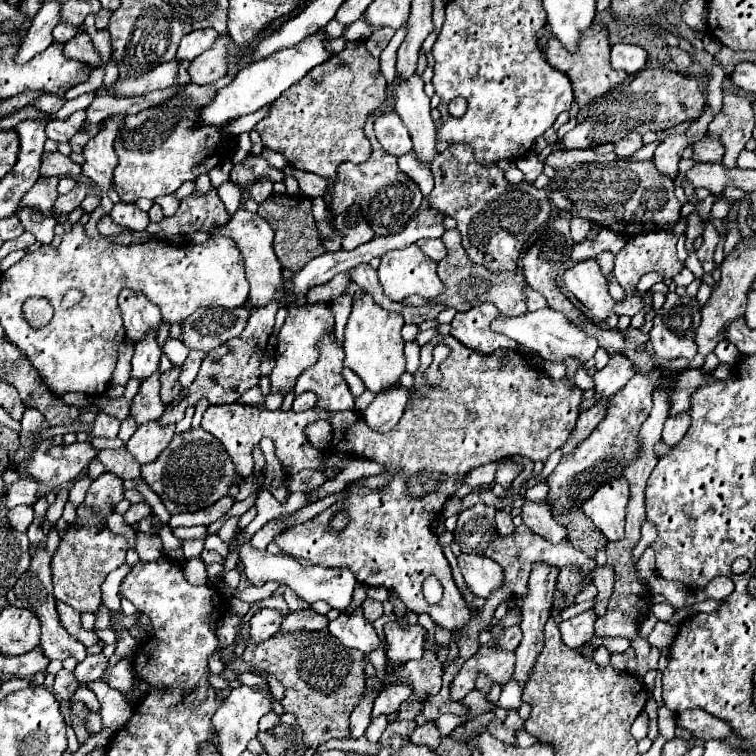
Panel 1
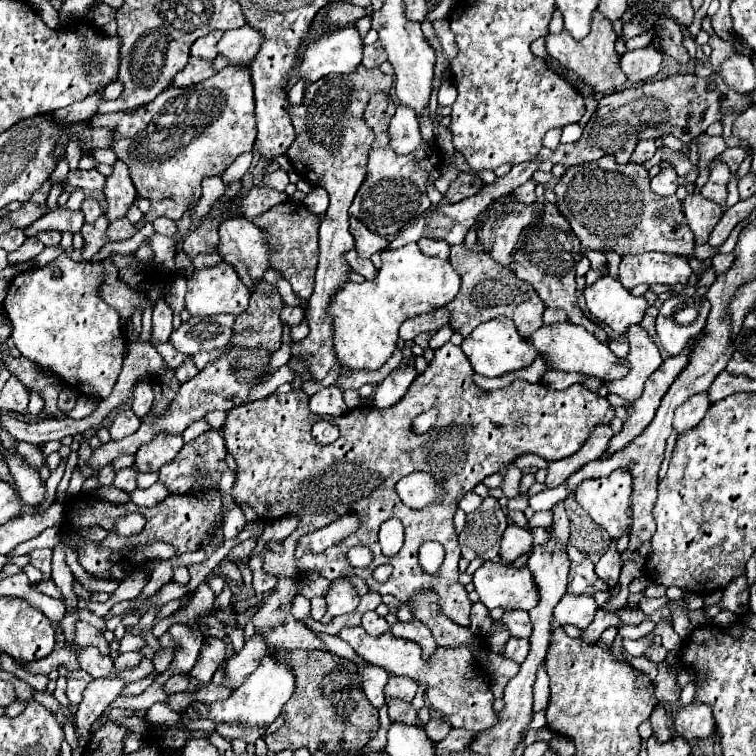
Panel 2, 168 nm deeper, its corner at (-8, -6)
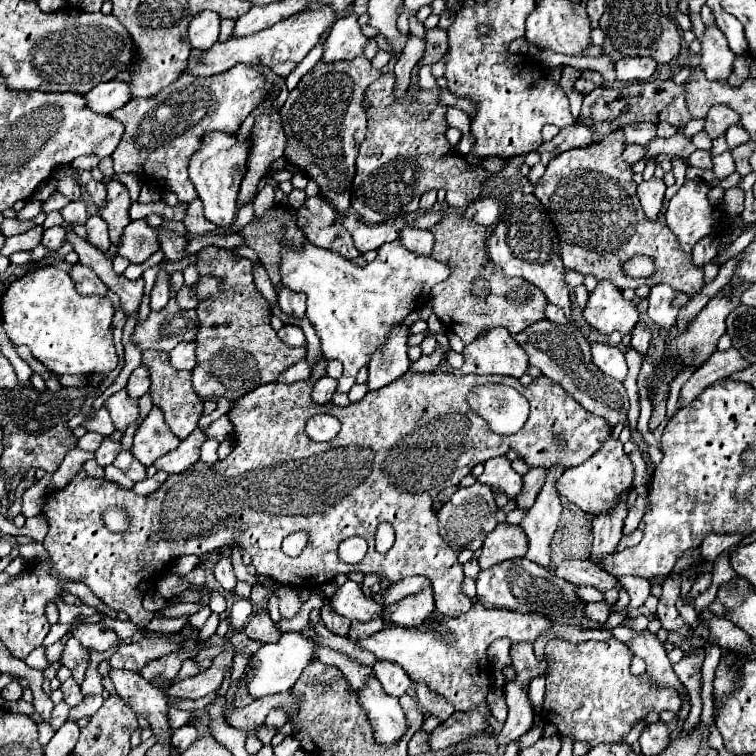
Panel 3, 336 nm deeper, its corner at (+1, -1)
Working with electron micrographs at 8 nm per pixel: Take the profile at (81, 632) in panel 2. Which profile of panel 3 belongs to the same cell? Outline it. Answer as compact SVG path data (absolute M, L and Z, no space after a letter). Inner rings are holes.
M79 624L75 632L69 632L61 639L62 644L65 645L71 636L77 638L83 646L95 648L99 652L109 650L119 640L111 628L105 628L101 624Z

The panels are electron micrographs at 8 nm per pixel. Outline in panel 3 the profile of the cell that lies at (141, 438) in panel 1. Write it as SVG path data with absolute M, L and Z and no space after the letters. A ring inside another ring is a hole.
M153 406L153 410L135 430L131 452L143 466L151 466L157 458L171 452L179 442L181 440L169 430L169 424L165 422L161 410Z

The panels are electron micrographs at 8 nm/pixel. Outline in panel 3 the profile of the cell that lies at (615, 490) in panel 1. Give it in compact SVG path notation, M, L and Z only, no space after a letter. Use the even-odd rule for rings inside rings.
M609 436L601 444L597 454L589 458L589 462L583 462L581 466L573 466L561 474L561 478L557 480L557 490L561 496L565 496L569 502L575 502L585 512L605 514L613 510L613 504L617 502L619 494L625 488L629 488L631 482L633 482L633 464L629 456L623 452L623 444L617 438Z

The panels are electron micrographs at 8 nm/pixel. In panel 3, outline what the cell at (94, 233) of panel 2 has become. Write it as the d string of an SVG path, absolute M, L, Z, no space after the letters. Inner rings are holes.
M81 200L77 202L69 202L63 210L61 216L65 222L73 222L73 224L85 224L87 220L87 212L85 212L85 204Z

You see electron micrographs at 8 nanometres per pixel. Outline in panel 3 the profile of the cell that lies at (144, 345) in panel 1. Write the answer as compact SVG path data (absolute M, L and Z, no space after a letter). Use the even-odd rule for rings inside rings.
M159 270L153 292L151 292L151 310L161 310L169 302L169 274L167 270Z

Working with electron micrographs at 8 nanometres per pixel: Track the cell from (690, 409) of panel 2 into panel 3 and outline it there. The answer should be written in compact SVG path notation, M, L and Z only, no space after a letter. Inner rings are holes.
M733 348L725 352L713 352L713 358L709 358L709 362L705 362L705 366L701 366L681 388L681 408L689 406L689 402L711 382L727 378L737 370L745 370L745 366L749 366L749 362L745 362L745 358L741 358L741 354L737 354Z

